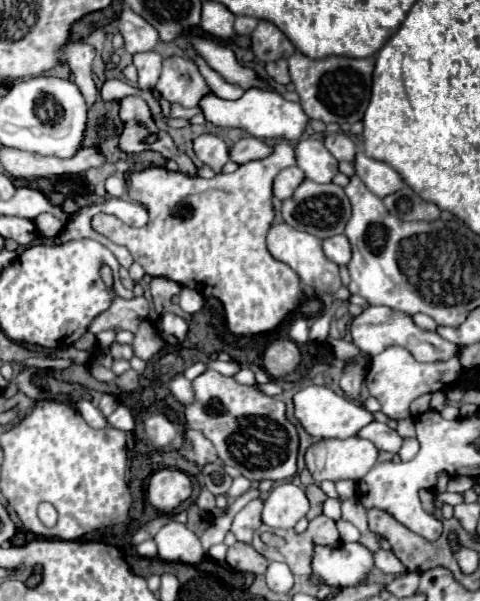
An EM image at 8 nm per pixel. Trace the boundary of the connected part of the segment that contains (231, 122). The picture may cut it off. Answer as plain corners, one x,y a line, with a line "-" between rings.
247,89
245,95
237,101
225,101
211,93
211,95
203,97
199,105
209,123
219,125
219,127
239,127
257,139
299,141
309,123
309,117
305,115
305,111
301,109
299,103
291,103
291,101
283,99
279,93
265,91
265,89

